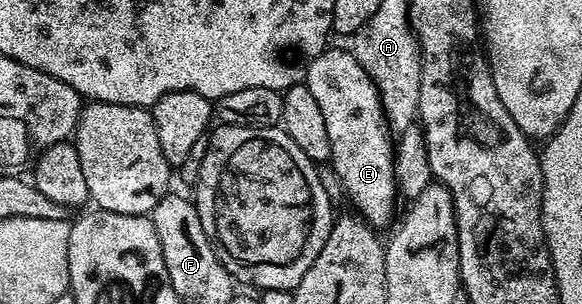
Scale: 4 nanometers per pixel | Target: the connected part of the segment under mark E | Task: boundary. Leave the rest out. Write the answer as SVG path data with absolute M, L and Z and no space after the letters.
M331 46L312 61L306 71L305 84L324 112L324 125L330 142L329 162L342 178L342 187L354 202L353 210L375 229L389 228L394 215L394 151L392 131L378 87L356 61L354 52Z

